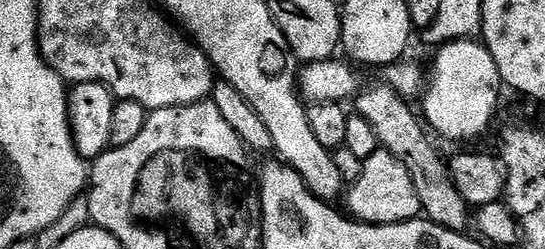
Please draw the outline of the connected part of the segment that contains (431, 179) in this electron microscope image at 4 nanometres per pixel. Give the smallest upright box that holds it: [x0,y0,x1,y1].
[355,83,471,230]

